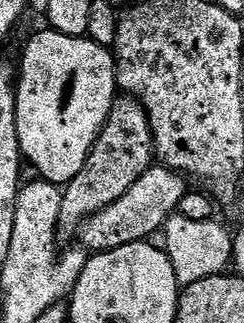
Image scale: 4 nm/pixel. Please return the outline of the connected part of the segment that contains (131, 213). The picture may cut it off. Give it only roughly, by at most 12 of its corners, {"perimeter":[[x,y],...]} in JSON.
{"perimeter":[[155,164],[80,226],[91,254],[161,234],[188,181]]}

